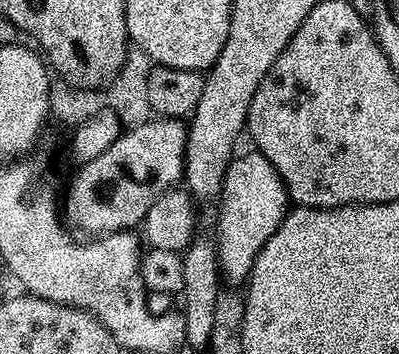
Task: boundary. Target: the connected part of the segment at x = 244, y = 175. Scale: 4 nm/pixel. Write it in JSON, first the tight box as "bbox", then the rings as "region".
{"bbox":[217,150,291,281],"region":[[[248,150],[234,155],[227,166],[227,174],[223,178],[221,195],[217,208],[217,263],[219,272],[226,281],[248,281],[251,270],[255,266],[255,258],[263,250],[263,246],[279,230],[283,218],[291,210],[289,191],[280,174],[267,162],[262,152]]]}

